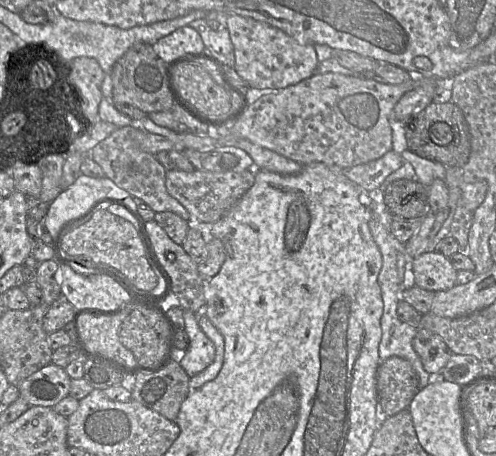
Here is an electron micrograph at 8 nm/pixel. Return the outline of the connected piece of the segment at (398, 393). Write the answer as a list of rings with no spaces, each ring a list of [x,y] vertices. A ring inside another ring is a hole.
[[[392,356],[380,363],[377,393],[381,417],[391,417],[408,409],[419,391],[418,375],[409,361]]]

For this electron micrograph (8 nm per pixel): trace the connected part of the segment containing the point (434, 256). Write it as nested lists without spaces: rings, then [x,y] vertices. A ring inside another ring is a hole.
[[[435,251],[424,253],[411,261],[415,286],[427,291],[447,291],[457,285],[457,270],[450,259]]]

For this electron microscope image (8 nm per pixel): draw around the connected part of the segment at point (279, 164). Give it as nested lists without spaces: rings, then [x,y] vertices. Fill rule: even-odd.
[[[226,135],[220,140],[220,146],[235,146],[246,151],[259,169],[282,175],[296,175],[303,165],[286,158],[272,150],[252,143],[246,138]]]

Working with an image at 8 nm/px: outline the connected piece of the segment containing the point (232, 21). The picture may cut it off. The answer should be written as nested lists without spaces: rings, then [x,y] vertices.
[[[237,14],[228,15],[227,29],[234,47],[234,69],[248,86],[261,90],[283,89],[315,74],[319,61],[313,45],[301,45],[276,27]]]

